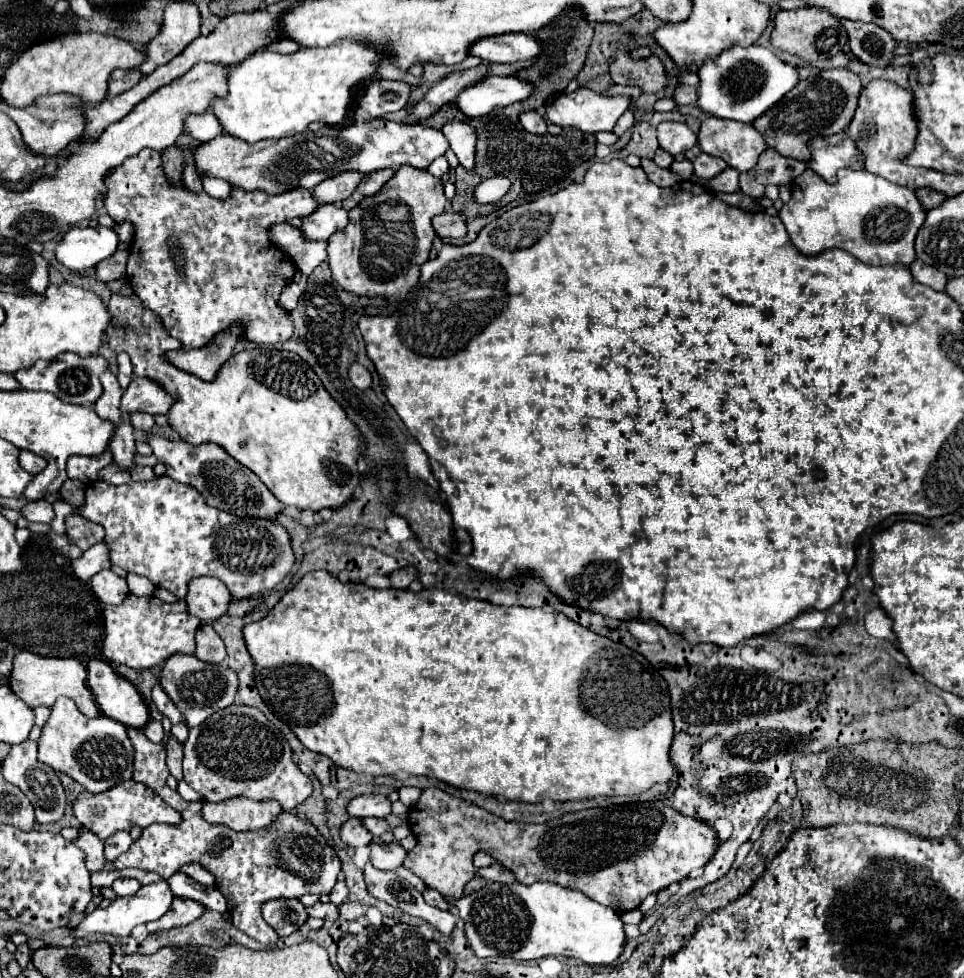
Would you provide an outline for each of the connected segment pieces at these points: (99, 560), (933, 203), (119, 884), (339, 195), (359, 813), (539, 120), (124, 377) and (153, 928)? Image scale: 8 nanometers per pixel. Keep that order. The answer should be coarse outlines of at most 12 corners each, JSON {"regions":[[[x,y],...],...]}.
{"regions":[[[100,541],[72,561],[76,575],[88,581],[110,567],[108,543]],[[928,187],[918,189],[918,199],[926,209],[940,207],[944,193]],[[118,877],[112,889],[118,897],[134,895],[140,889],[136,879]],[[354,171],[314,187],[318,203],[340,203],[356,191]],[[360,795],[348,803],[358,819],[388,817],[392,803],[384,795]],[[536,111],[520,115],[530,133],[546,133],[546,121]],[[118,355],[118,383],[126,389],[132,381],[130,357]],[[172,901],[158,921],[146,925],[150,933],[188,925],[204,915],[206,907],[192,901]]]}

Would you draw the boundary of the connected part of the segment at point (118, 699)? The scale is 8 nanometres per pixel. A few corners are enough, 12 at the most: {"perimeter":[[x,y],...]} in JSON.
{"perimeter":[[90,659],[90,689],[106,717],[134,729],[150,721],[132,683],[98,685]]}

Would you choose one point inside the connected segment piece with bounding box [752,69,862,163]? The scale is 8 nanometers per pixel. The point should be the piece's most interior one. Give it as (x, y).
(822, 105)

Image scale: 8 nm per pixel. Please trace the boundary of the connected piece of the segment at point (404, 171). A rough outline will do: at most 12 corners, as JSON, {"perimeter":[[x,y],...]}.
{"perimeter":[[400,167],[328,239],[336,283],[402,301],[444,213],[442,181]]}

